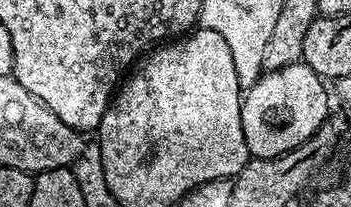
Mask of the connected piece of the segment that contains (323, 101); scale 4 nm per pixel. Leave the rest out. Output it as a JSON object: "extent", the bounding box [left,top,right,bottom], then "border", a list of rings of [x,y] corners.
{"extent":[241,62,331,160],"border":[[[298,62],[292,64],[291,66],[283,66],[279,70],[274,72],[265,72],[261,77],[258,78],[252,86],[244,93],[243,99],[241,101],[241,121],[243,122],[243,134],[245,135],[245,141],[249,147],[250,157],[256,158],[258,160],[269,160],[272,156],[281,156],[284,152],[290,152],[295,150],[301,144],[306,144],[306,142],[312,138],[312,136],[317,135],[321,125],[326,123],[330,119],[329,116],[329,96],[331,100],[331,92],[327,89],[326,81],[319,74],[315,74],[315,70],[311,70],[311,66],[307,66],[303,62]]]}

